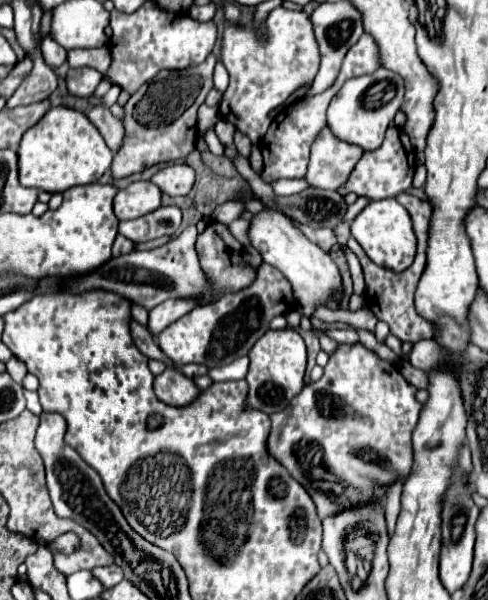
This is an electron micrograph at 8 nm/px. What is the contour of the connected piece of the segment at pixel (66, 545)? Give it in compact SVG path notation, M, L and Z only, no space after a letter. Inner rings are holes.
M64 533L64 535L60 535L56 541L52 541L52 543L46 545L46 547L48 547L48 551L52 551L52 553L60 551L60 553L64 553L64 555L70 555L74 549L78 549L78 545L80 545L80 539L78 539L74 533Z

